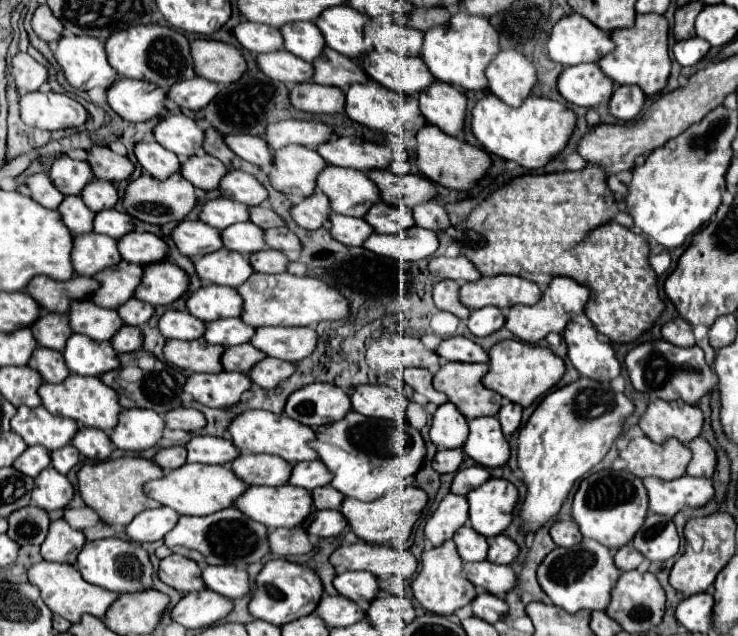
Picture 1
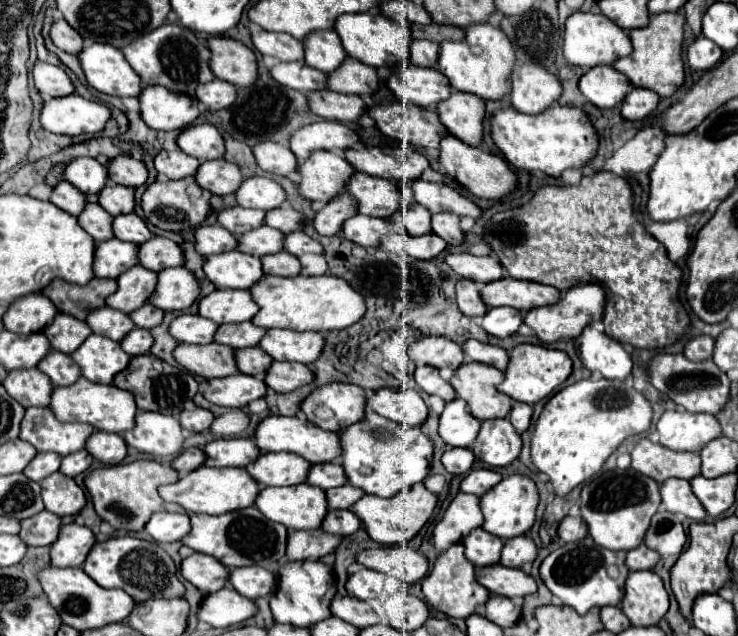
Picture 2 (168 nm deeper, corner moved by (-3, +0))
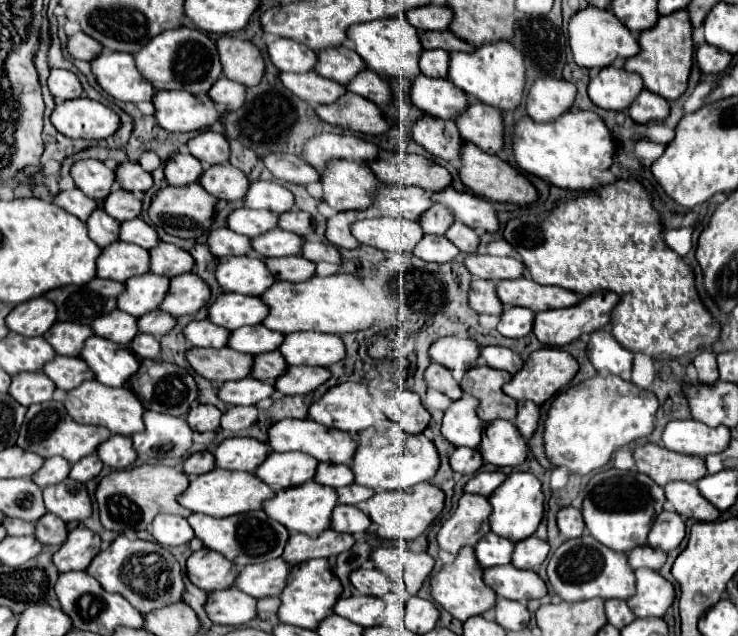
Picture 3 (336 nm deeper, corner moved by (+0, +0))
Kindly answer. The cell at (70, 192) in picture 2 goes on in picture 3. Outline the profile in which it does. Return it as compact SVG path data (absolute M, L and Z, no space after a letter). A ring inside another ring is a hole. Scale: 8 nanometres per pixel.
M71 189L71 191L61 191L55 195L53 203L61 209L65 209L67 213L79 217L81 221L87 221L87 217L91 215L91 211L97 207L97 203L93 199L89 199L87 195L83 195L79 189Z

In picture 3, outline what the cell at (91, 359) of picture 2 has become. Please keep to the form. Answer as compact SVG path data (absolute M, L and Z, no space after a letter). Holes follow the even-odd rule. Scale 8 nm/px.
M97 335L85 341L79 357L85 359L95 379L107 387L121 387L139 369L139 359L127 347Z

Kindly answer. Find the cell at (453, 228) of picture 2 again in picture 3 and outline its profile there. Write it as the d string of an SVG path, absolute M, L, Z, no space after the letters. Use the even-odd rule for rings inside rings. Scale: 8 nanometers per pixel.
M455 221L455 223L447 229L445 237L447 237L459 251L463 251L463 253L475 253L477 245L479 245L479 235L477 235L471 227L467 227L467 225L459 223L459 221Z

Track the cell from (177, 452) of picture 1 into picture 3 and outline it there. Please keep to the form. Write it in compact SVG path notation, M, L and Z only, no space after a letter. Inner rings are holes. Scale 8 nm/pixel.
M205 451L205 455L203 453L193 453L193 455L183 459L183 473L189 475L189 477L207 473L211 469L215 469L215 457L209 451Z

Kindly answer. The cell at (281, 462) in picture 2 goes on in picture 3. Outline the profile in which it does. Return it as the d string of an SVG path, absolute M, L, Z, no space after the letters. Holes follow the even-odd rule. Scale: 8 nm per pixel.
M269 453L257 467L255 475L273 489L287 489L291 485L303 485L313 479L317 461L305 453Z

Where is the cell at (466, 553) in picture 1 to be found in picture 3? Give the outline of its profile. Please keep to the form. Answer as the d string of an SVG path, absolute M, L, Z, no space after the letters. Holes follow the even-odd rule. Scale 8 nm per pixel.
M487 533L477 545L475 545L475 557L483 569L493 565L507 565L511 563L513 543L509 539L503 539L495 533Z

